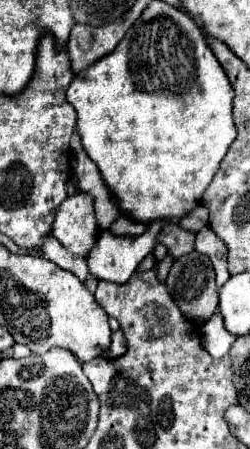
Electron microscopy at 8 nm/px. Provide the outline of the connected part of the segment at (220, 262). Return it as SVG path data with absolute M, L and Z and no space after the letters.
M207 226L196 234L195 250L209 255L209 259L213 263L213 269L217 273L217 285L223 287L223 283L231 277L229 271L227 271L227 249L225 249L225 243Z

